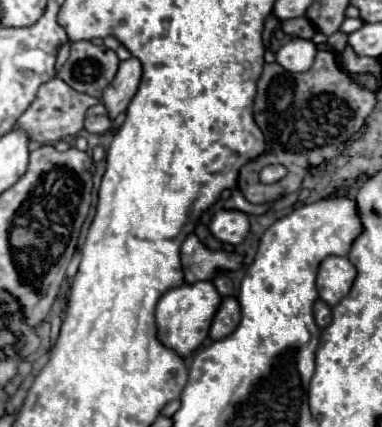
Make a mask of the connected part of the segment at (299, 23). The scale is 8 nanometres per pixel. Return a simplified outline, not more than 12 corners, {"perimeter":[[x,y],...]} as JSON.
{"perimeter":[[303,16],[285,20],[283,32],[311,40],[315,26]]}

